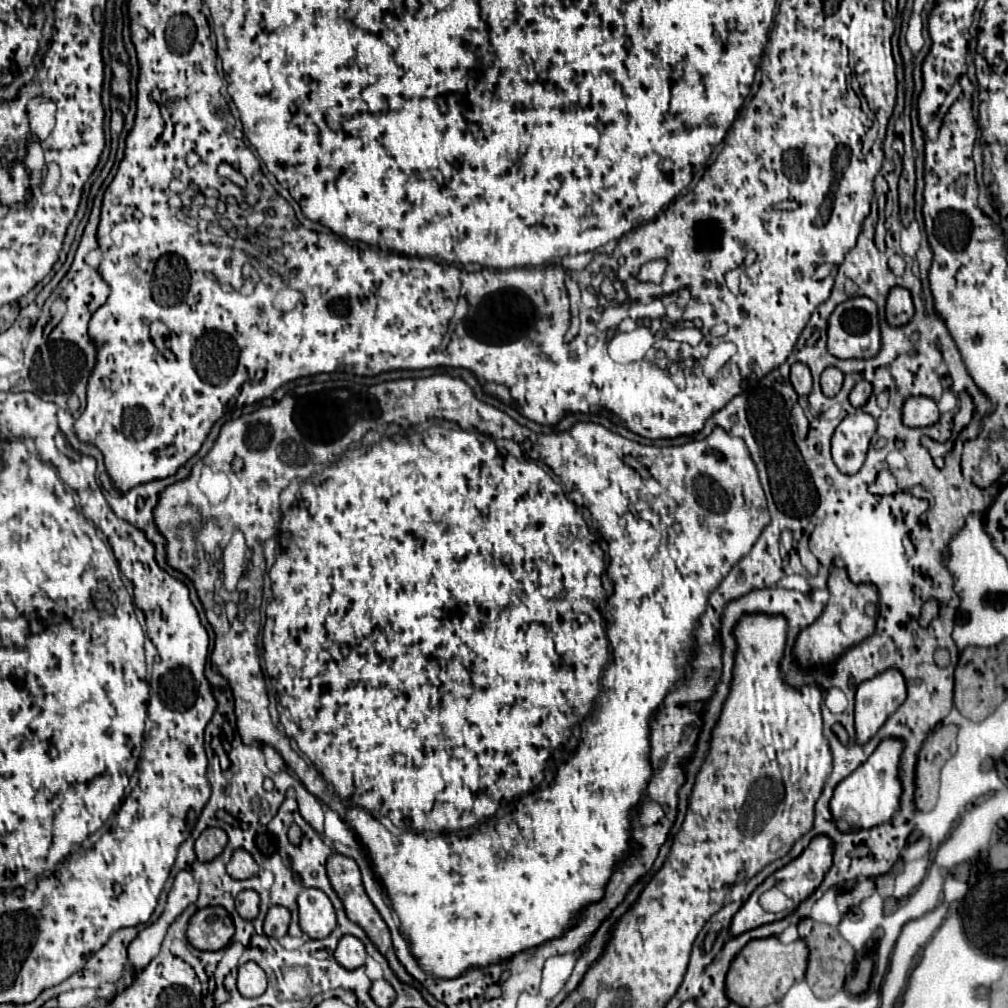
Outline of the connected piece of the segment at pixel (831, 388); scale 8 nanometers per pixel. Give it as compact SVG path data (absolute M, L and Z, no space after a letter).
M826 368L822 372L820 384L822 384L822 392L826 396L836 396L838 390L842 388L842 382L844 382L844 374L838 368Z

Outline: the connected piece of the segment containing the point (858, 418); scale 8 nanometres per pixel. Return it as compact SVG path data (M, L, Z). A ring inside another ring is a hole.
M862 410L846 416L838 424L832 436L832 458L840 472L856 474L862 468L874 430L874 418Z

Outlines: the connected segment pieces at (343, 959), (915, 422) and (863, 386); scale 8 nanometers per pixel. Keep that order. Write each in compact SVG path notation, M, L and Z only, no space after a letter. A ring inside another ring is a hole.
M342 936L340 942L338 942L338 948L334 952L336 960L348 968L348 970L354 970L358 966L364 966L364 960L366 960L366 948L362 944L360 938L354 938L354 936Z
M912 396L904 402L902 422L910 428L926 428L936 424L940 418L938 404L926 396Z
M860 380L860 382L854 386L854 390L850 392L850 404L856 406L856 408L860 408L860 406L864 406L864 404L868 402L870 396L872 396L872 386L870 386L870 382Z

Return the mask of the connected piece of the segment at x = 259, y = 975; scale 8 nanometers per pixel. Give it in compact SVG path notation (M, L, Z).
M246 962L238 968L238 990L242 996L254 998L266 990L266 972L256 962Z

